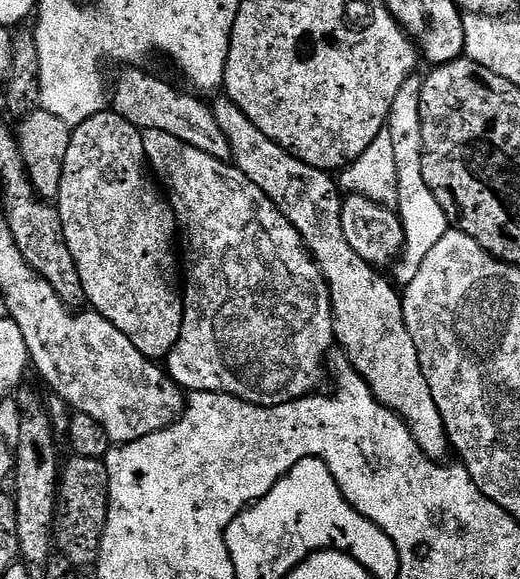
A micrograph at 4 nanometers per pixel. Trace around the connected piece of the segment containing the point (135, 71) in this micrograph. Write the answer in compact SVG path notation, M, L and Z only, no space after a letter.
M127 68L119 78L119 83L113 86L113 110L128 118L140 131L160 130L169 132L169 136L177 136L185 144L197 148L214 158L230 159L233 146L227 143L223 130L217 119L211 115L211 110L194 93L182 94L174 90L167 82L154 78L151 74L139 70L143 68Z

